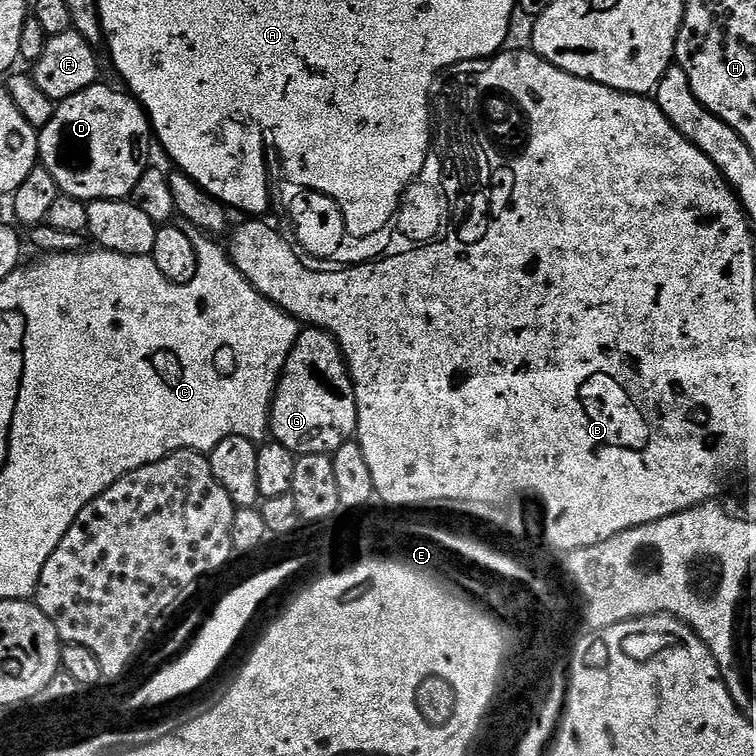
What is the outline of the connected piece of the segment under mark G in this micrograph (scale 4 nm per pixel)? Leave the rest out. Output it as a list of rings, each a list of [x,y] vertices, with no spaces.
[[[305,327],[298,334],[292,353],[286,358],[284,372],[272,395],[272,413],[268,415],[270,436],[275,443],[286,446],[296,457],[322,454],[331,456],[356,435],[358,406],[338,342],[321,328]]]

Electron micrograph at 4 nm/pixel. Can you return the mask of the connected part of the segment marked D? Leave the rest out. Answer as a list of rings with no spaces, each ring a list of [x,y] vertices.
[[[103,82],[91,84],[86,90],[57,103],[54,118],[50,118],[48,125],[39,129],[38,160],[43,168],[54,174],[54,182],[58,182],[63,195],[85,202],[126,200],[131,197],[134,186],[138,186],[138,178],[142,178],[144,171],[150,167],[149,161],[144,159],[148,156],[148,147],[154,144],[145,117],[139,111],[136,113],[135,108],[138,108],[137,101],[127,91],[115,92]]]

